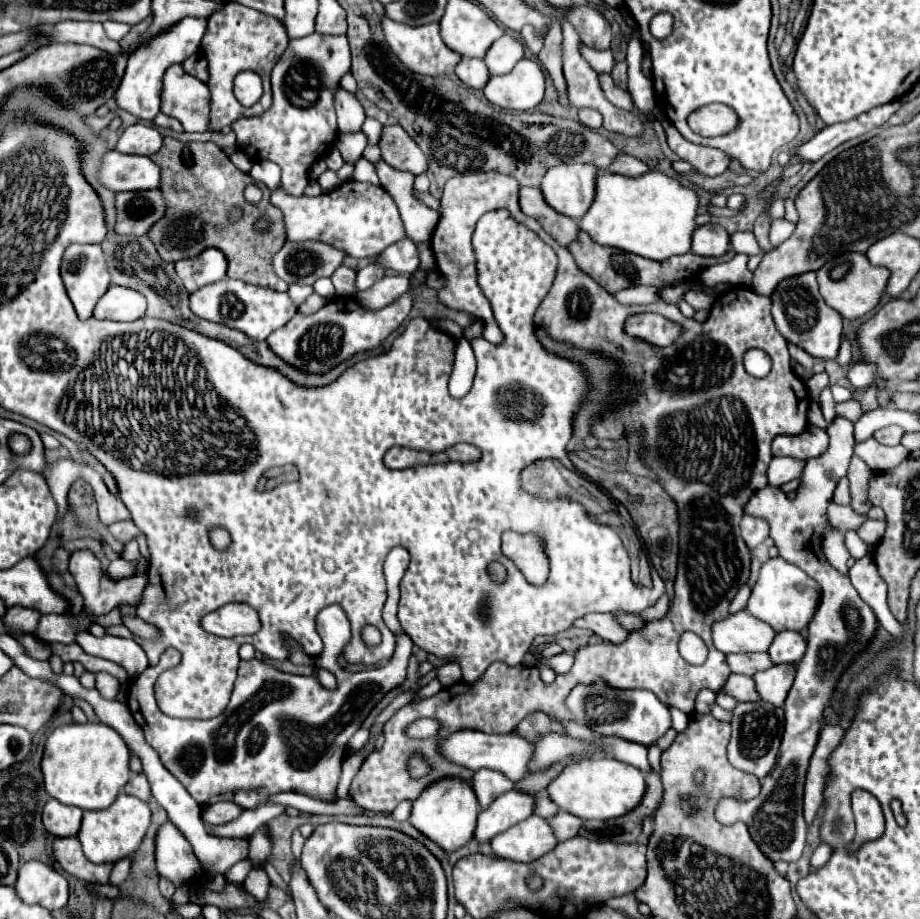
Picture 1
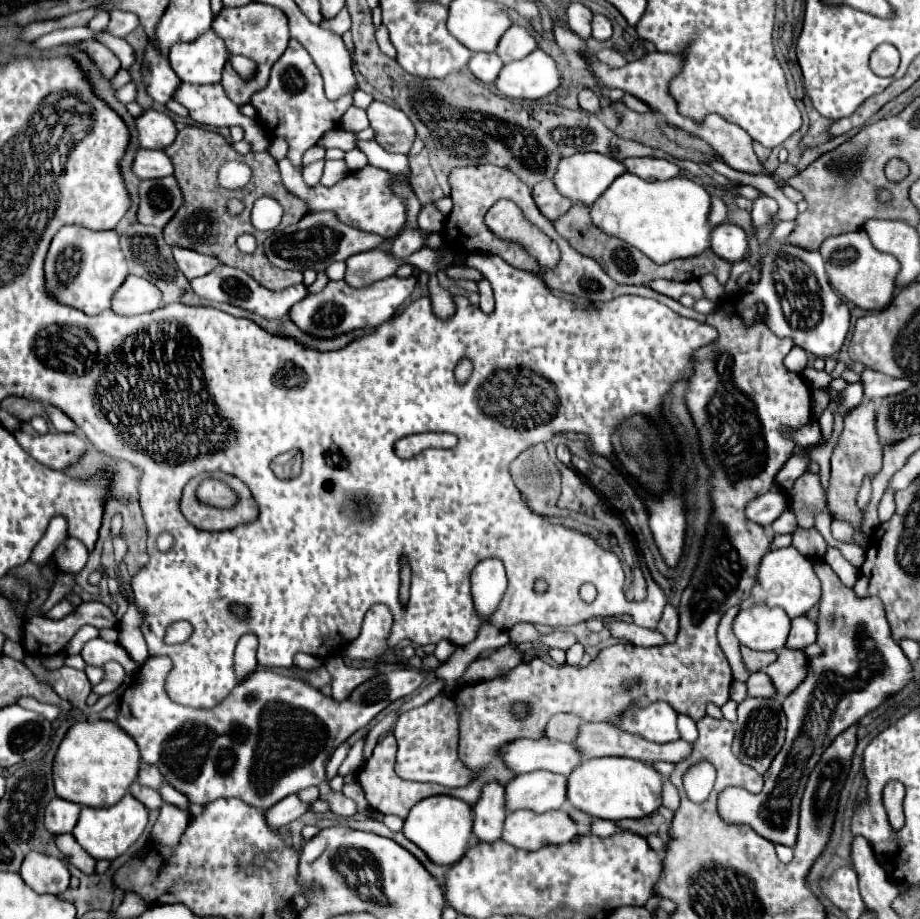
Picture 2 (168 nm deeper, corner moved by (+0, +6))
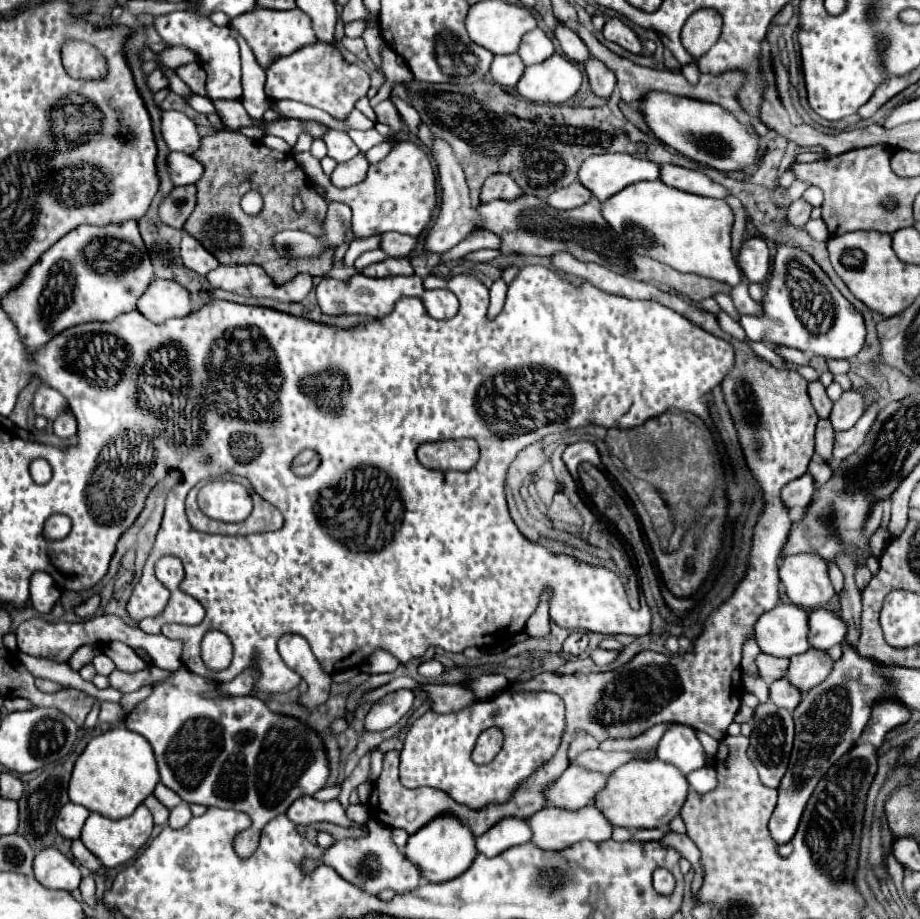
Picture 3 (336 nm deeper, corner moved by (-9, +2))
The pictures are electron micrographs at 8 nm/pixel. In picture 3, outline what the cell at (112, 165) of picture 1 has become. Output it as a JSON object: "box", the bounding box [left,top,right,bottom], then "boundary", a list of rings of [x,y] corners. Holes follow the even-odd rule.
{"box":[166,153,202,185],"boundary":[[[170,153],[166,157],[168,175],[174,185],[196,183],[202,175],[202,165],[188,153]]]}

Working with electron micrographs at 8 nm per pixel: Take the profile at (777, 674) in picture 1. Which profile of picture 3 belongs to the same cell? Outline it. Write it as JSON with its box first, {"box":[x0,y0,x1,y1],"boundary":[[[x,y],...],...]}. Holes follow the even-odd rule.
{"box":[786,649,832,693],"boundary":[[[808,649],[806,653],[794,655],[790,659],[786,679],[794,683],[794,687],[798,687],[802,693],[806,693],[816,685],[820,685],[830,671],[832,671],[832,659],[826,655],[826,651]]]}

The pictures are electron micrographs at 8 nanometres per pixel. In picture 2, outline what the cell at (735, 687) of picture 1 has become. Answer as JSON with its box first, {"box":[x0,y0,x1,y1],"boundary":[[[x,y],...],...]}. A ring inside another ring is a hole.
{"box":[747,673,777,697],"boundary":[[[751,673],[747,679],[747,691],[751,697],[775,697],[777,691],[767,673]]]}

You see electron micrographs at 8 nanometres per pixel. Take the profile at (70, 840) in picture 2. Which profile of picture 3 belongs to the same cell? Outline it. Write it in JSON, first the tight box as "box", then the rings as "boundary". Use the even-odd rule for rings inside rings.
{"box":[72,839,100,871],"boundary":[[[74,839],[72,841],[72,855],[74,855],[74,859],[80,863],[80,865],[84,865],[86,869],[90,869],[90,871],[98,871],[98,867],[100,867],[100,861],[98,861],[98,857],[94,857],[86,847],[84,847],[84,843],[80,841],[80,839]]]}

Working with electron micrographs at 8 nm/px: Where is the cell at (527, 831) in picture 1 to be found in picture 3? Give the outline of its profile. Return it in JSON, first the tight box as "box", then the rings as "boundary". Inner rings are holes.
{"box":[526,805,612,851],"boundary":[[[586,805],[578,811],[562,811],[554,807],[544,807],[536,811],[532,817],[528,817],[526,823],[532,829],[530,843],[534,843],[538,849],[544,849],[544,851],[560,851],[584,839],[604,841],[604,839],[610,839],[610,833],[612,833],[612,825],[608,823],[608,819],[604,819],[604,815],[594,805]]]}

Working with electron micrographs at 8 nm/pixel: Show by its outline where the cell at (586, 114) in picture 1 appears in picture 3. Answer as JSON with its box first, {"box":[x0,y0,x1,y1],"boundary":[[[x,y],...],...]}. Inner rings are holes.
{"box":[586,57,616,99],"boundary":[[[594,57],[590,61],[586,61],[586,73],[588,73],[590,89],[594,91],[594,95],[602,97],[602,99],[608,99],[610,93],[614,91],[614,85],[616,85],[614,73],[610,73],[608,67]]]}

